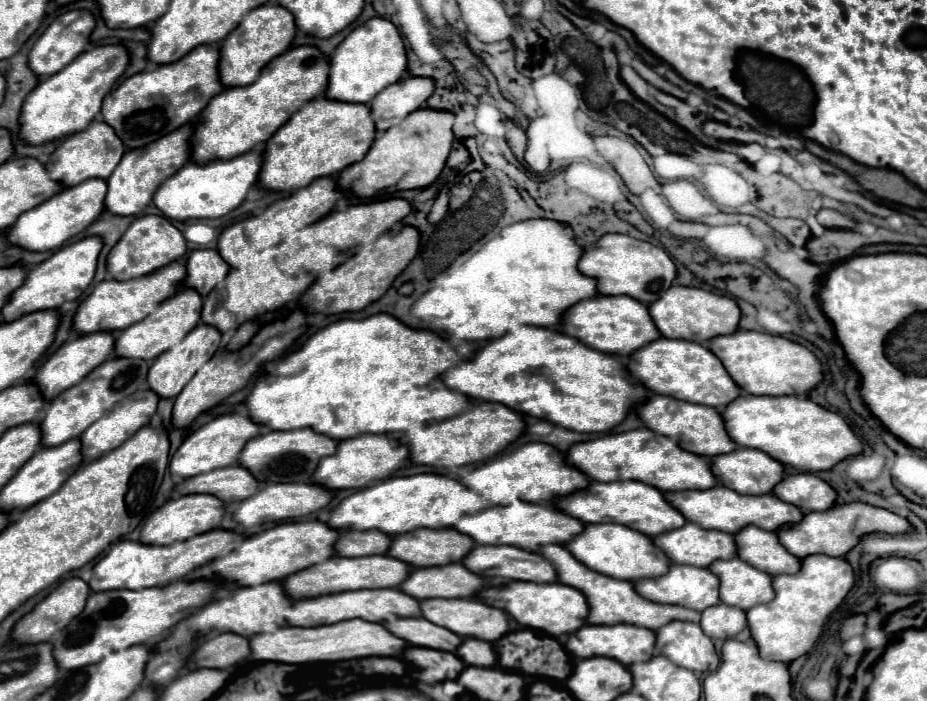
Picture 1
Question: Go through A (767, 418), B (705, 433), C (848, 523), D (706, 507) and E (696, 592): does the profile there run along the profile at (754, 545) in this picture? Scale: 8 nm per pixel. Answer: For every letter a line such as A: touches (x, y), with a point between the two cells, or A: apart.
A: apart
B: apart
C: touches (784, 546)
D: touches (756, 527)
E: apart

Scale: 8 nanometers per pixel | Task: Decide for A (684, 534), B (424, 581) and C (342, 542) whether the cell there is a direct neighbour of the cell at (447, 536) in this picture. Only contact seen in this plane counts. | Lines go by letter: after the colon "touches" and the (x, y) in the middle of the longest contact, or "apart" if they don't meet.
A: apart
B: touches (435, 565)
C: touches (387, 545)

